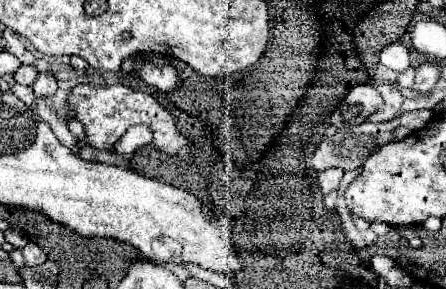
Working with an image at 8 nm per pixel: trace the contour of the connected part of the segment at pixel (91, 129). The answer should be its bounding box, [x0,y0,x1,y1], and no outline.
[67,84,179,152]

